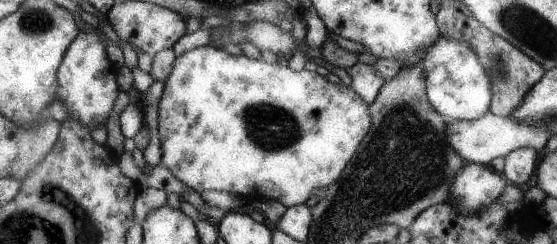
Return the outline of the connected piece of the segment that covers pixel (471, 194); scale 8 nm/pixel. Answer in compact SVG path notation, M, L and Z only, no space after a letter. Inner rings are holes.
M468 163L451 182L446 204L455 206L453 210L463 216L477 214L501 194L504 185L501 174L486 165Z

